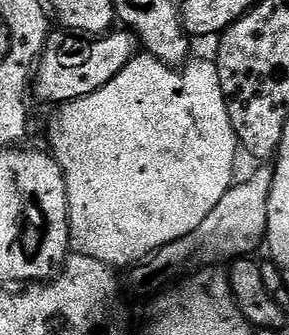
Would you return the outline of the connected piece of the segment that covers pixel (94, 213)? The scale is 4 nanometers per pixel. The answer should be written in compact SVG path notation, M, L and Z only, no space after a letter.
M143 52L136 56L105 88L97 88L89 96L81 96L72 102L62 103L55 114L55 123L51 126L51 147L50 153L53 155L65 176L65 188L67 189L67 219L71 225L70 249L76 254L93 256L95 260L107 262L116 268L134 267L151 257L156 250L165 248L165 244L173 244L173 240L181 240L181 236L189 236L193 228L197 228L217 208L217 203L221 201L221 196L229 192L229 188L235 185L237 175L235 175L235 161L241 155L239 137L235 134L233 120L229 116L227 107L227 97L225 92L221 92L221 76L219 69L215 67L214 61L195 62L191 60L182 67L166 66L161 60L152 58L150 54Z

